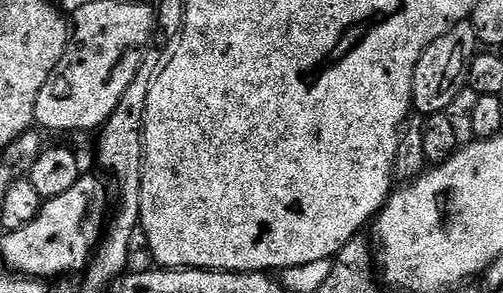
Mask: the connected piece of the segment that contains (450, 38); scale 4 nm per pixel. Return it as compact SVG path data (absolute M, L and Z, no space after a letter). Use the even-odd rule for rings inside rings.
M470 20L462 21L460 25L454 25L449 32L435 40L423 52L415 68L413 95L411 96L414 112L419 115L448 112L452 108L450 105L463 92L468 92L473 59L479 52L481 52L479 36Z

